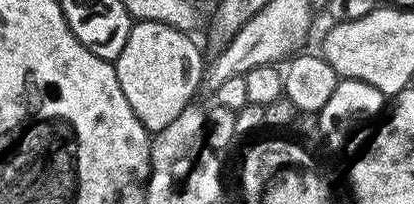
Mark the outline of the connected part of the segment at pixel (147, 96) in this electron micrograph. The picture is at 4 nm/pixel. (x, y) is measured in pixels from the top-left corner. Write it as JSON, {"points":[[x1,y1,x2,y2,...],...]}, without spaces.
{"points":[[134,21,123,50,117,57,115,65,119,85,127,98,127,103,134,110,135,116,139,116,139,120,145,125,150,135,157,135,167,128,184,108,194,101,193,89,196,91,201,85,203,73,201,50,189,37,188,33,171,28,167,24]]}

